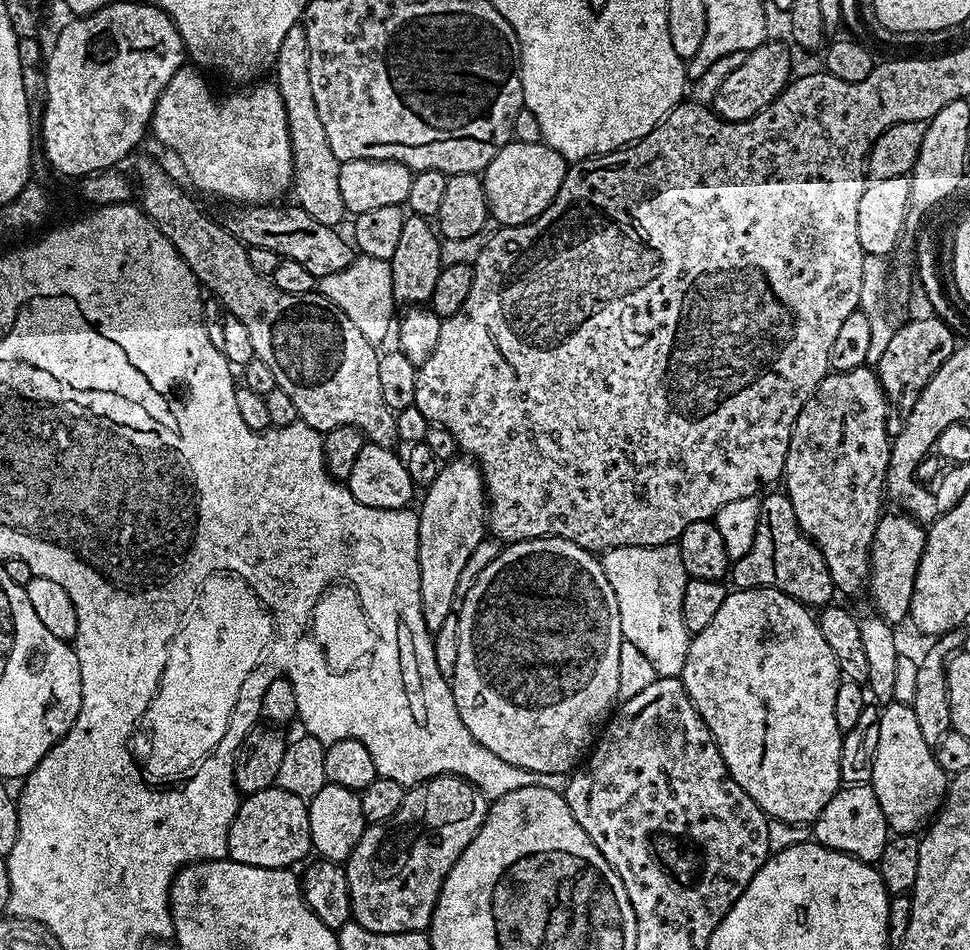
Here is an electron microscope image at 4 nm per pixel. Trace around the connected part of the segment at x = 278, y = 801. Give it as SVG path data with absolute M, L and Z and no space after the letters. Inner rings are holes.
M278 787L244 796L228 835L228 856L246 866L291 869L307 852L311 853L312 835L308 805L301 796Z

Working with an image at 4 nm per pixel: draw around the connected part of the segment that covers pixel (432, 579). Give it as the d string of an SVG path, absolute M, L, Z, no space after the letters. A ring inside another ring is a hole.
M457 458L447 461L441 467L438 478L427 485L424 501L418 507L420 518L420 545L418 546L418 570L420 571L420 601L422 602L422 618L426 622L429 633L435 634L446 622L446 616L454 612L458 596L452 591L460 584L460 575L469 571L474 550L486 539L486 493L484 477L480 474L480 466L471 458Z

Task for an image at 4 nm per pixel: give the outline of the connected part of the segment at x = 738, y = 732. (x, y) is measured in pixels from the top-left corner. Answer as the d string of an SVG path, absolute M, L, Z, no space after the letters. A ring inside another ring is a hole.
M742 588L729 591L726 602L722 602L718 614L714 614L710 626L706 626L706 630L695 633L689 639L682 679L692 706L698 710L698 714L706 722L716 740L724 765L728 767L728 775L734 778L734 782L738 782L738 786L742 786L742 790L746 790L746 794L750 794L750 798L754 798L754 802L764 811L765 816L805 826L815 822L818 814L822 814L826 802L830 802L830 798L834 798L834 794L842 787L840 779L842 733L838 730L838 721L834 718L834 698L838 694L842 677L834 653L831 652L830 646L826 646L826 638L822 638L817 617L805 605L776 588Z

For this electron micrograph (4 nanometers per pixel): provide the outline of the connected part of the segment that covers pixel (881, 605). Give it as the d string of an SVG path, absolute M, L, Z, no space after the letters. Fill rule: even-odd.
M885 511L880 517L872 539L872 562L868 573L867 591L872 591L875 615L887 624L899 626L909 619L908 611L914 594L914 578L918 574L918 562L926 546L928 533L925 525L908 515L907 511Z

